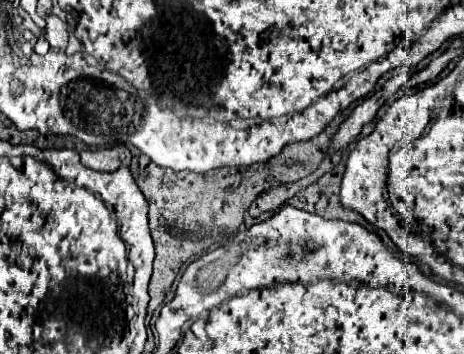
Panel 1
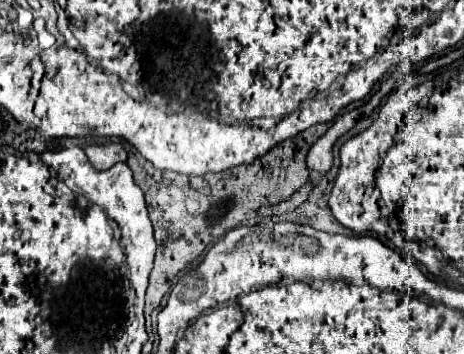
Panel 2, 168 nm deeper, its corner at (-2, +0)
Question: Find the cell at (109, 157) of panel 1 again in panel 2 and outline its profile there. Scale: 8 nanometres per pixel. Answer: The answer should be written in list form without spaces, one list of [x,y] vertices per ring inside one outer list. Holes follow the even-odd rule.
[[[120,142],[102,144],[102,146],[86,146],[84,152],[96,170],[108,170],[118,162],[126,162],[126,150]]]

